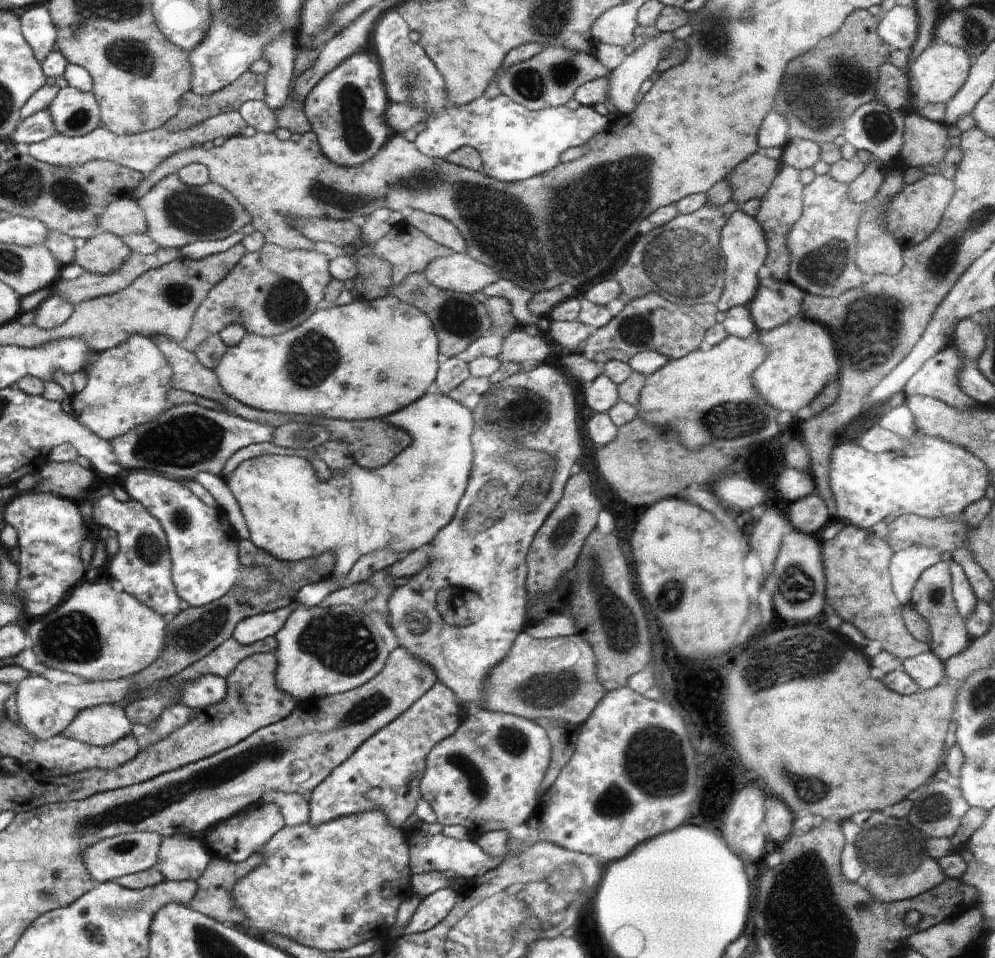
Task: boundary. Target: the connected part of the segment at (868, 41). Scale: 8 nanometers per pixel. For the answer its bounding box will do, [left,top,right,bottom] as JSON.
[776,10,892,145]

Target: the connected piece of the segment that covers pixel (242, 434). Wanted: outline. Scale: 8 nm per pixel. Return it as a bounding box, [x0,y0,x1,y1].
[108,403,276,481]

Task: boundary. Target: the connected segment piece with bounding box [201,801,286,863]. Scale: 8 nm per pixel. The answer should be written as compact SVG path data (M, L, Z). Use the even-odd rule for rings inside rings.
M256 801L253 806L250 806L248 810L244 810L242 814L236 814L228 820L210 827L210 830L201 832L201 834L204 834L201 845L212 858L241 863L264 848L285 825L283 816L276 804Z

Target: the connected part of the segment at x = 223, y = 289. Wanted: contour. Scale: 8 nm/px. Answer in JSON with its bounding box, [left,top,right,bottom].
[180,243,330,353]

